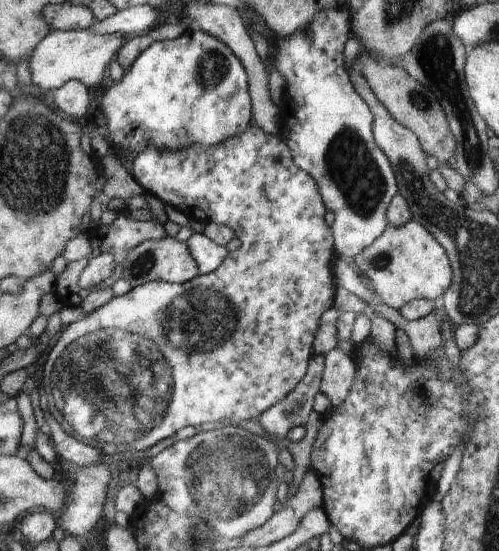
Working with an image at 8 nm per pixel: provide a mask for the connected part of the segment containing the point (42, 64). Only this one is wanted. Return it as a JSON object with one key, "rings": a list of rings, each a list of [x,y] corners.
{"rings":[[[52,29],[47,37],[36,46],[35,52],[29,58],[29,72],[33,83],[37,84],[47,94],[63,86],[65,82],[79,80],[87,88],[95,88],[105,78],[109,62],[123,48],[127,35],[119,33],[93,34],[89,29],[80,31],[64,31]]]}

